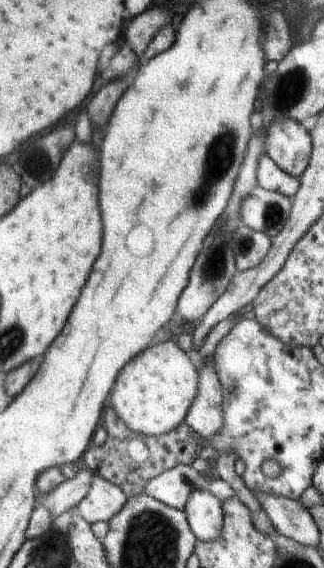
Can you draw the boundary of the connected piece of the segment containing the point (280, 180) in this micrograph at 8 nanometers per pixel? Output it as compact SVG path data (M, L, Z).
M268 155L258 157L256 167L258 186L272 193L280 193L284 197L292 198L300 186L300 180L284 173Z

